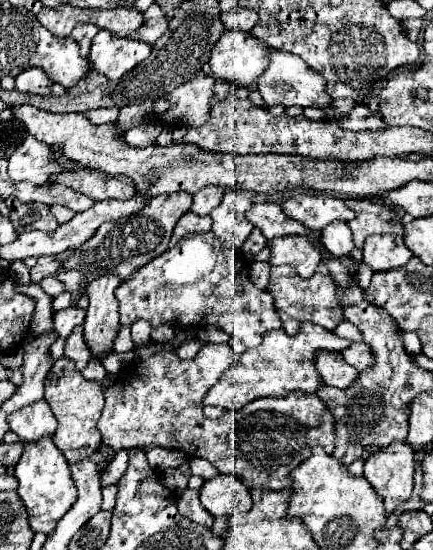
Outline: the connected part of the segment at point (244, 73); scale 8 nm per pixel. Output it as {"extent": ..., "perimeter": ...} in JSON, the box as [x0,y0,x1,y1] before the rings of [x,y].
{"extent":[209,30,267,88],"perimeter":[[[225,30],[225,34],[215,42],[211,50],[209,64],[215,78],[223,78],[223,80],[237,82],[241,86],[251,88],[251,84],[259,78],[263,68],[267,68],[267,44],[259,42],[251,32]]]}

